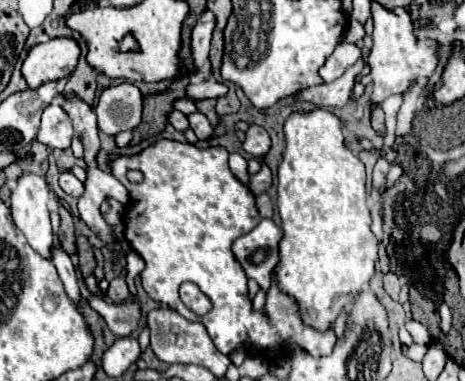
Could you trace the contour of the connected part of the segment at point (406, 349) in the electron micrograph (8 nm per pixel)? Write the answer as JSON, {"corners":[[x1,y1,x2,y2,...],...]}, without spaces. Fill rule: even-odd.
{"corners":[[401,344,401,350,403,350,403,354,405,354,407,358,421,362,423,356,425,356,425,352,427,352,427,346,419,346,419,344,409,344,409,346,407,346,407,344]]}

